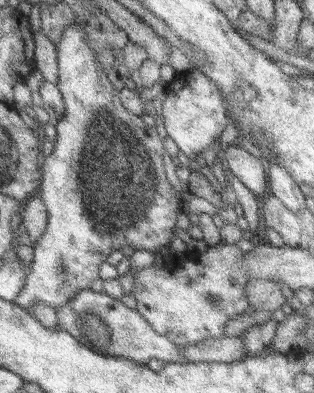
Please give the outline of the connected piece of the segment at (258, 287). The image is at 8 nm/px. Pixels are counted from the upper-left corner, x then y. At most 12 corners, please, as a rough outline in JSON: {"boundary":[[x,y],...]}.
{"boundary":[[273,280],[243,285],[250,309],[273,311],[285,301]]}

